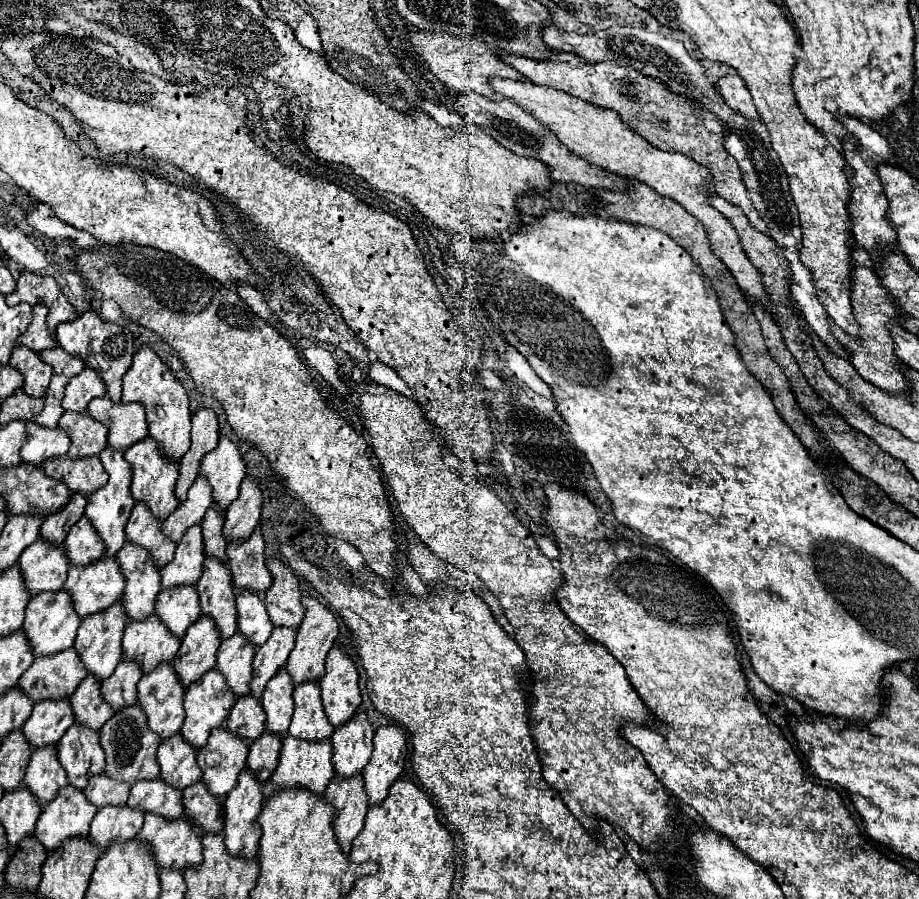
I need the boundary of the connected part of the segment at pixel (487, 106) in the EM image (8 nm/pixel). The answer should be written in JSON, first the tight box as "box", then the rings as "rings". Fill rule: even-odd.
{"box":[454,93,626,191],"rings":[[[462,93],[454,99],[456,101],[456,113],[460,115],[460,119],[464,121],[466,127],[482,129],[492,139],[496,139],[502,147],[510,149],[516,155],[534,157],[534,159],[542,161],[544,165],[550,167],[550,177],[554,181],[578,183],[578,185],[584,185],[586,189],[612,189],[612,191],[624,191],[626,189],[626,181],[622,177],[608,173],[608,171],[580,159],[576,153],[568,151],[568,147],[564,147],[564,143],[560,143],[552,131],[542,127],[542,123],[536,123],[536,119],[530,113],[522,111],[510,99],[490,101],[488,97],[484,97],[484,101],[482,101],[482,97],[484,95],[478,95],[478,93]]]}

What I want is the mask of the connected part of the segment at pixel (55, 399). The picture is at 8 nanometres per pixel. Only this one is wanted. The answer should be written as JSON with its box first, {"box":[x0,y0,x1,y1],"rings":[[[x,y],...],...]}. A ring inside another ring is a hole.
{"box":[32,375,68,429],"rings":[[[54,375],[50,381],[50,387],[46,391],[44,397],[44,409],[40,415],[36,415],[32,419],[32,423],[46,427],[46,429],[54,429],[58,425],[58,419],[62,415],[62,397],[64,397],[64,387],[66,387],[68,379],[64,375]]]}

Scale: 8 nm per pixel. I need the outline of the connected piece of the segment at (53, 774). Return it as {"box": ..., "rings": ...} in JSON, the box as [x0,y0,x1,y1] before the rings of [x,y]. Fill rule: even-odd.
{"box":[24,747,68,807],"rings":[[[42,747],[32,753],[24,775],[24,785],[28,785],[28,789],[36,795],[40,807],[50,803],[50,799],[56,799],[60,787],[68,785],[56,757],[56,747]]]}

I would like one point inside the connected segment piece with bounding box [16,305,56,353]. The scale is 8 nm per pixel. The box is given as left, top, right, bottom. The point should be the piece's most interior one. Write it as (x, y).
(37, 337)

